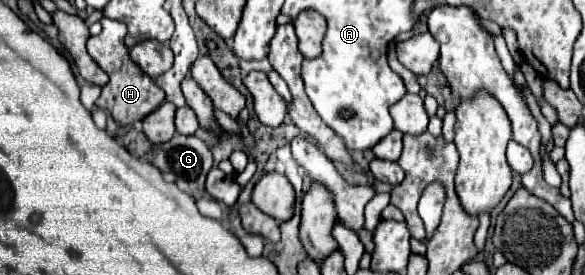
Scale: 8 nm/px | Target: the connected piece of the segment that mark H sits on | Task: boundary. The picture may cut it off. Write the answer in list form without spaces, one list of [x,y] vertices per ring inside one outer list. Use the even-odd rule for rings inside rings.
[[[102,17],[100,19],[102,33],[88,39],[88,53],[90,57],[108,73],[110,81],[102,87],[102,95],[98,97],[96,105],[102,109],[108,109],[118,125],[132,125],[146,115],[150,115],[154,109],[158,109],[164,103],[164,93],[158,89],[154,79],[150,79],[138,65],[134,65],[128,57],[128,47],[124,45],[126,25],[120,21],[112,21]]]

